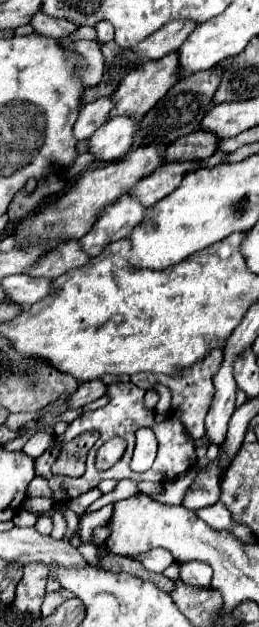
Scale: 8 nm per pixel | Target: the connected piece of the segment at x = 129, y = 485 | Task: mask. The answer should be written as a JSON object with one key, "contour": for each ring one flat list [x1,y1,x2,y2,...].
{"contour":[[131,479,119,481,116,488,114,488,110,494,104,494,104,496,98,498,96,502,92,502,86,512,96,512,96,510,100,510,102,506,106,506,106,504,110,504,110,502,118,502,118,500,135,495,138,493,138,484,138,482]]}

